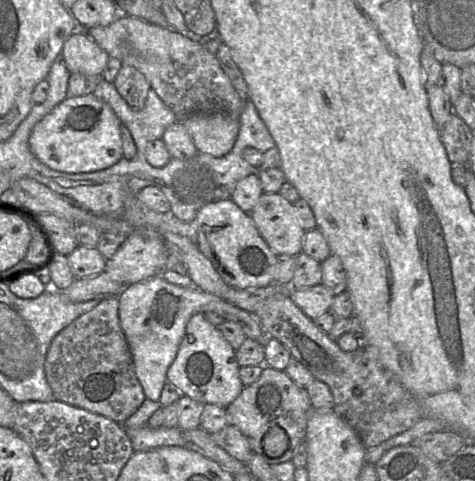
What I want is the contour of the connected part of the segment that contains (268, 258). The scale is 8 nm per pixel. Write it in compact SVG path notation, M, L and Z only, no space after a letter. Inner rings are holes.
M220 200L204 205L193 222L196 243L202 254L231 287L261 288L274 283L277 254L259 233L249 213L241 210L233 200Z

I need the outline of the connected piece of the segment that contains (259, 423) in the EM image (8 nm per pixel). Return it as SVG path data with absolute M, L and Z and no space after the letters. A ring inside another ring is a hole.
M263 365L260 377L248 386L244 386L238 397L226 408L229 424L236 426L247 438L253 453L258 454L267 464L276 465L291 461L296 448L306 441L307 424L313 410L306 388L298 386L286 373L272 367ZM273 426L282 428L288 436L288 447L279 457L269 457L263 449L263 438L266 432Z

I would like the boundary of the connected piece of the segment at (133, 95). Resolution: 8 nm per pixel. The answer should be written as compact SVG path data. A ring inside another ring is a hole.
M122 64L113 83L131 108L136 111L143 109L151 88L143 73L132 66Z

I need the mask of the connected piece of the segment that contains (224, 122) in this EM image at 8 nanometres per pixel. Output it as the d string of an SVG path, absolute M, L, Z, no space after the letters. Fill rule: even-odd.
M194 113L182 120L198 152L222 157L230 152L239 133L239 118L223 113Z

